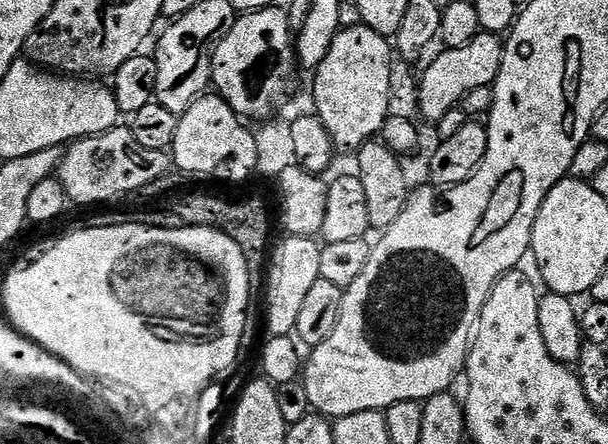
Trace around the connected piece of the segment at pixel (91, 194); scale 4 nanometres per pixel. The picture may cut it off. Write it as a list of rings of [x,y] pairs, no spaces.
[[[116,125],[105,133],[88,135],[70,144],[59,162],[57,178],[72,204],[87,207],[90,203],[107,203],[118,195],[127,195],[157,182],[166,173],[167,163],[169,167],[168,152],[145,149],[133,137],[130,126]]]

